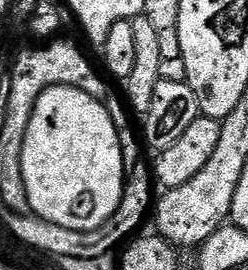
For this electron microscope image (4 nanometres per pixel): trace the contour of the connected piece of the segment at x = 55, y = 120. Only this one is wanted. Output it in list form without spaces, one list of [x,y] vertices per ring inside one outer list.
[[[52,85],[50,89],[42,89],[41,93],[34,100],[33,110],[29,116],[27,123],[27,131],[23,139],[23,151],[21,152],[21,166],[23,167],[23,183],[25,184],[25,199],[28,208],[32,210],[36,216],[42,217],[47,223],[58,225],[59,227],[67,227],[71,231],[83,231],[84,233],[94,233],[97,229],[101,229],[104,225],[110,224],[117,216],[117,208],[119,207],[123,195],[125,194],[125,179],[127,176],[127,160],[125,161],[125,153],[121,150],[121,137],[117,134],[117,125],[113,122],[111,114],[105,110],[107,107],[105,101],[97,101],[91,95],[87,95],[83,91],[79,91],[75,87],[67,87],[66,85]]]

